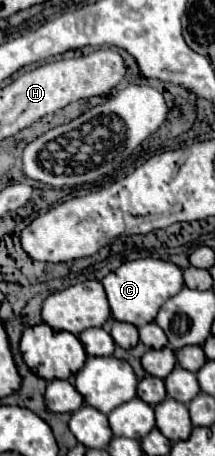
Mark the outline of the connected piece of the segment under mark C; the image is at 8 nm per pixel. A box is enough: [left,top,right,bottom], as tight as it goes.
[101,258,183,328]

